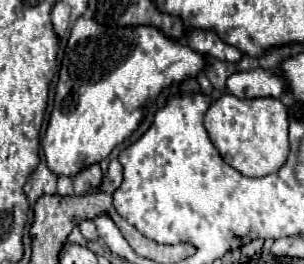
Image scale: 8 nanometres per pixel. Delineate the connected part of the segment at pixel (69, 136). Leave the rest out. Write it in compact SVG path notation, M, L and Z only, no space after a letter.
M93 18L77 20L65 46L51 120L43 152L57 176L75 176L81 168L101 162L143 120L143 108L163 88L195 78L209 66L205 54L169 40L153 26L105 28Z

